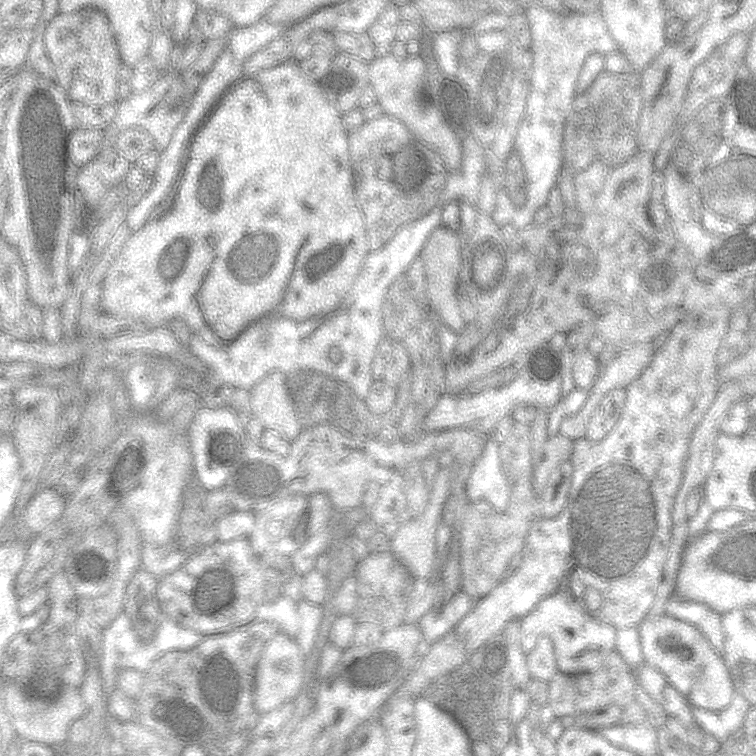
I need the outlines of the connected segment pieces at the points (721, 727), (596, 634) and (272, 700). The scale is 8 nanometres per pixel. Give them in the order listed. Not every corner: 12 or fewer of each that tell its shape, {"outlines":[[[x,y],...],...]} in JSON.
{"outlines":[[[735,690],[722,711],[691,708],[697,724],[722,743],[743,731],[752,706]],[[560,591],[521,621],[527,653],[553,642],[564,674],[597,670],[616,650],[613,625],[572,607]],[[277,633],[256,667],[259,715],[294,701],[305,657]]]}

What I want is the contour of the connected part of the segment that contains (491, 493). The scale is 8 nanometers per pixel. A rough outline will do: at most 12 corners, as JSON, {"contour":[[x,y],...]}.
{"contour":[[489,436],[473,465],[468,500],[505,512],[510,486]]}

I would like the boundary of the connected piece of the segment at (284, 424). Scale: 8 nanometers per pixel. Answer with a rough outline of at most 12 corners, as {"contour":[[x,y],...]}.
{"contour":[[286,374],[250,389],[251,413],[289,442],[301,432]]}

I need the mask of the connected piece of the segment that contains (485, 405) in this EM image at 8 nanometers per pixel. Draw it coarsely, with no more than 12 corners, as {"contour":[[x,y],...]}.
{"contour":[[544,341],[510,382],[444,394],[423,431],[490,433],[514,409],[561,399],[563,350]]}

